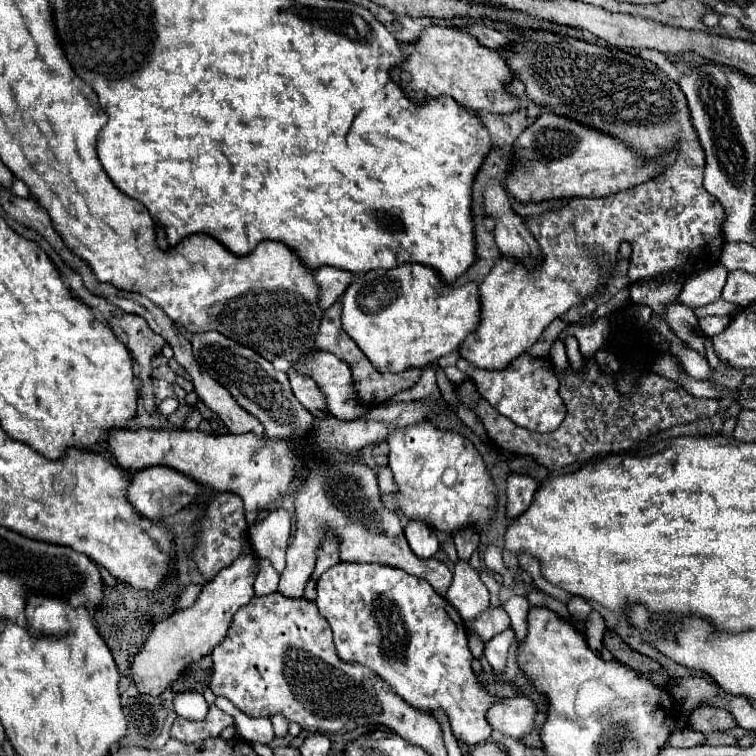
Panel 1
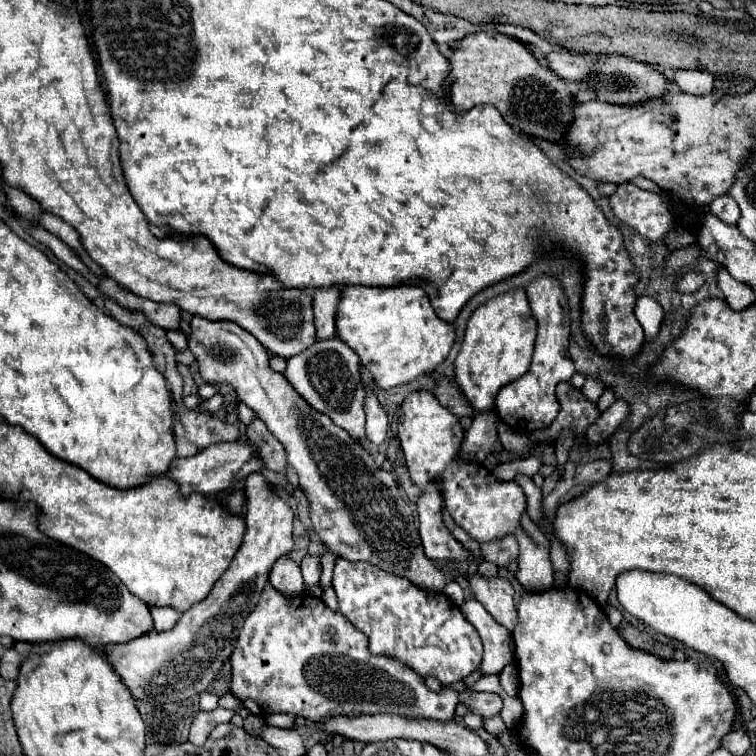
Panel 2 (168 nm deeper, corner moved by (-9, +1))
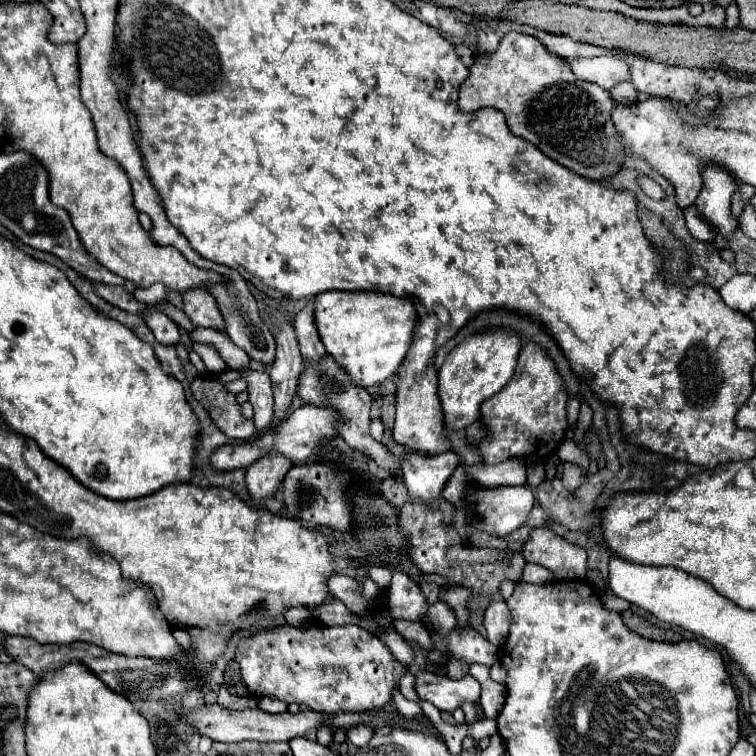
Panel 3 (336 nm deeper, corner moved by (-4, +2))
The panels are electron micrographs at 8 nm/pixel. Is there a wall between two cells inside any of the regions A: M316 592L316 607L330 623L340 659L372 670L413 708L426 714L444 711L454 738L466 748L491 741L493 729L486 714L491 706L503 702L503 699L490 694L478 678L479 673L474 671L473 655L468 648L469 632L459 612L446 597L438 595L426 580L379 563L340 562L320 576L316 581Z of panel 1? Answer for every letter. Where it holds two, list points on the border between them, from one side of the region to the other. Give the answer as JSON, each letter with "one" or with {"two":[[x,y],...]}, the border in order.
{"A":"one"}

